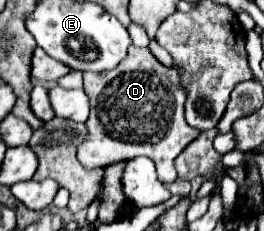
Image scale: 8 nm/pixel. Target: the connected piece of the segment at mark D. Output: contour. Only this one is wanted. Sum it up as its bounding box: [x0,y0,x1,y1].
[77,48,201,184]

